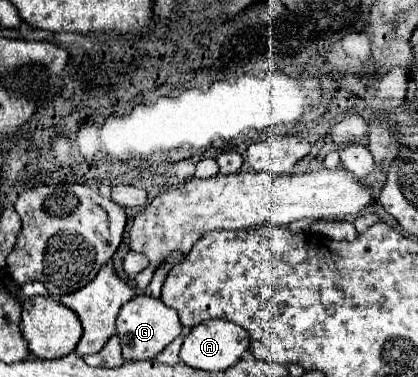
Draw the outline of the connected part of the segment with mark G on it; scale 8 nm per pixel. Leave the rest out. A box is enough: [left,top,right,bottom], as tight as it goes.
[116,293,182,361]

